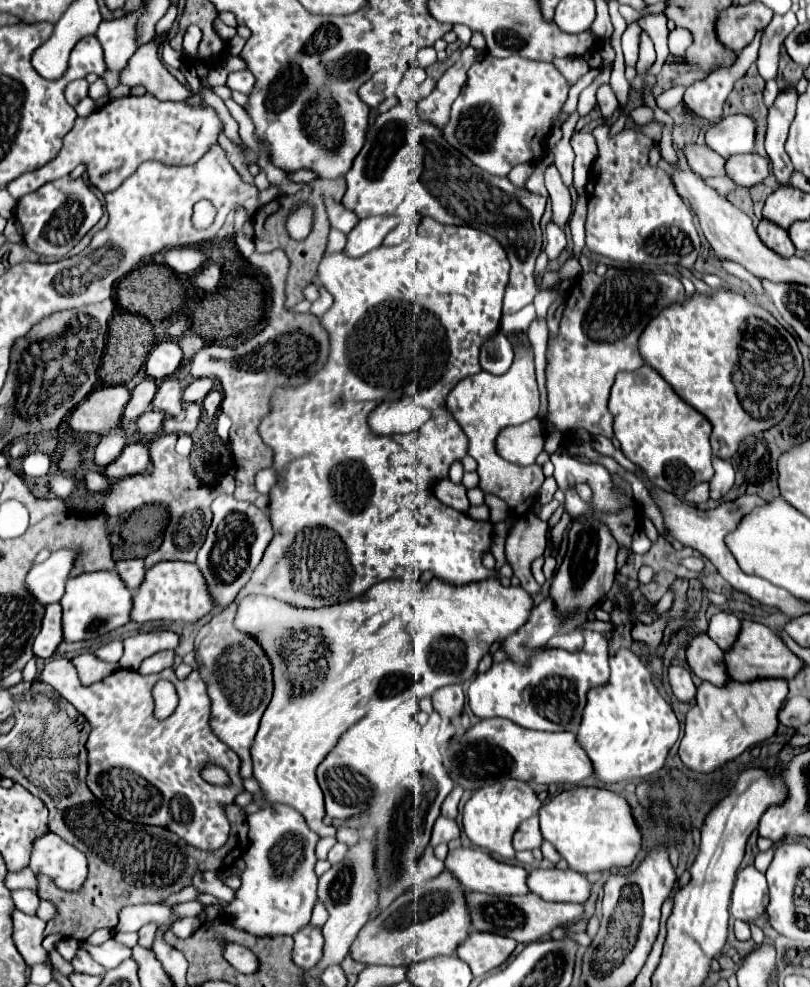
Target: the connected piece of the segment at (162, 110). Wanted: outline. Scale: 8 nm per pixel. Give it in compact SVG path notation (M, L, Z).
M151 94L109 100L105 106L93 110L93 114L75 120L73 130L65 136L63 148L53 160L49 160L43 168L35 172L27 172L27 176L19 176L19 180L13 180L7 186L7 190L15 200L19 200L21 196L35 192L45 182L67 176L79 164L87 166L89 176L99 176L99 184L93 184L95 188L99 188L101 192L117 190L147 160L161 160L167 166L195 164L199 158L203 158L203 154L211 146L217 144L221 132L223 132L223 122L213 106L161 102Z

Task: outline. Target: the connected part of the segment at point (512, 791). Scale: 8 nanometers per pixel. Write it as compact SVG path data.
M507 778L503 782L495 782L491 786L479 788L467 800L467 804L463 806L463 830L475 846L485 848L491 854L497 854L505 860L513 860L515 858L513 834L519 828L519 824L529 816L537 814L539 808L541 808L541 800L527 782Z

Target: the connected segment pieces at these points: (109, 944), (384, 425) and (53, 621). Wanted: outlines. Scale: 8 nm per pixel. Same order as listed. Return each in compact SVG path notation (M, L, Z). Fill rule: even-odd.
M81 940L79 948L87 950L91 954L91 958L95 962L99 962L105 970L111 970L117 964L121 964L123 960L131 958L131 948L127 948L127 946L123 946L123 944L115 942L115 940L107 940L107 942L99 944L99 946L93 946L87 940Z
M411 398L383 402L379 408L373 410L369 426L375 434L383 436L417 431L430 419L431 413L425 408L415 406L417 404Z
M49 604L41 632L35 638L33 652L39 658L51 658L61 642L63 642L63 608L61 604Z

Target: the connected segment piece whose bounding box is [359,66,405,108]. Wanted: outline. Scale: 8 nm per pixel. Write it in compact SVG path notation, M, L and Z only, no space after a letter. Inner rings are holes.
M391 66L391 68L379 70L377 74L373 74L373 78L369 82L365 82L361 86L359 96L363 98L363 102L367 102L371 108L375 108L385 98L395 94L395 88L399 86L403 74L405 74L405 70L401 66Z

